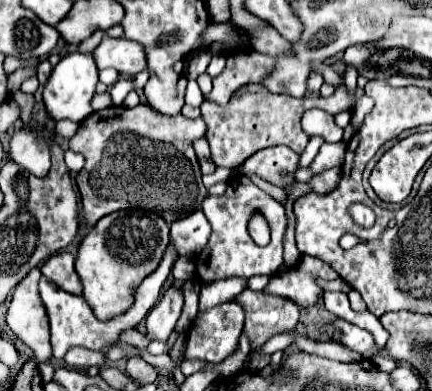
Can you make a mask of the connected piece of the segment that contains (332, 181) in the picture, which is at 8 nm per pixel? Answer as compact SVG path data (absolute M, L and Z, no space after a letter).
M334 167L330 171L324 171L320 175L314 175L308 185L312 193L320 193L326 195L328 191L334 191L334 187L338 187L338 179L340 179L340 167Z

